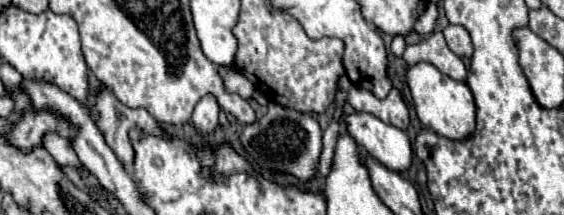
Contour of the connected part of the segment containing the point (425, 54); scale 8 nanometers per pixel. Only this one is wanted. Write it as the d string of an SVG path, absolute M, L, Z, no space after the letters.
M435 30L427 40L415 46L407 46L403 52L403 60L407 66L415 66L419 62L431 62L439 72L451 76L453 80L459 82L467 80L467 70L463 60L447 48L443 33L439 30Z

